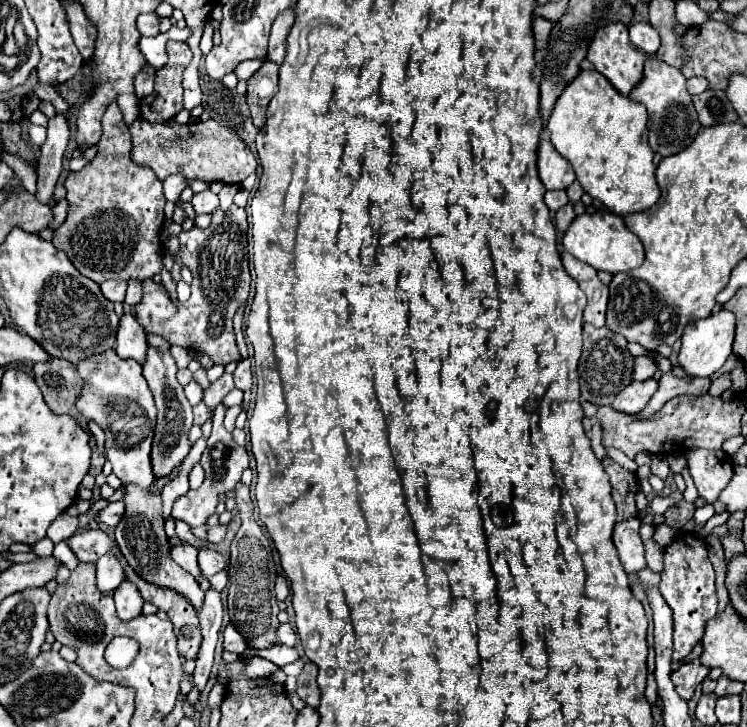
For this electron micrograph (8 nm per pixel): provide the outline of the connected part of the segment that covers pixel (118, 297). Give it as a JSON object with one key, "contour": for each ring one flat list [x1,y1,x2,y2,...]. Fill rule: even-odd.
{"contour":[[104,281,100,285,102,293,106,299,110,301,124,301,124,293,126,293,126,281]]}

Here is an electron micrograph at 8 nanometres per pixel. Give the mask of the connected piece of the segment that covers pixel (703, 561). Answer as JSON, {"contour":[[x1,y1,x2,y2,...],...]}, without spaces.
{"contour":[[680,533,664,553,664,571,660,573,660,593,674,611,674,661,684,659,702,639,704,625,718,613,718,597,714,587,714,569,708,559,706,543,692,533]]}

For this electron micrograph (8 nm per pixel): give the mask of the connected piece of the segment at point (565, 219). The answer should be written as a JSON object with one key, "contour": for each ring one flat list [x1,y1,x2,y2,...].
{"contour":[[568,203,566,207,562,207,558,213,556,213,556,217,554,217,554,221,556,221,556,227,558,227,558,231,566,231,568,227,570,227,570,223,576,219,576,211,574,211,574,203]]}

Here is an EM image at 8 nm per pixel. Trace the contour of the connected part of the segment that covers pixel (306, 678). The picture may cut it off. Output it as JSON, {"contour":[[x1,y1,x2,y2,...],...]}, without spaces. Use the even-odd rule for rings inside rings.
{"contour":[[306,663,302,673,298,675,298,689,296,689,296,693,310,707,318,707,318,703,320,703,320,687,316,683,316,675,318,675,318,667,314,663]]}

